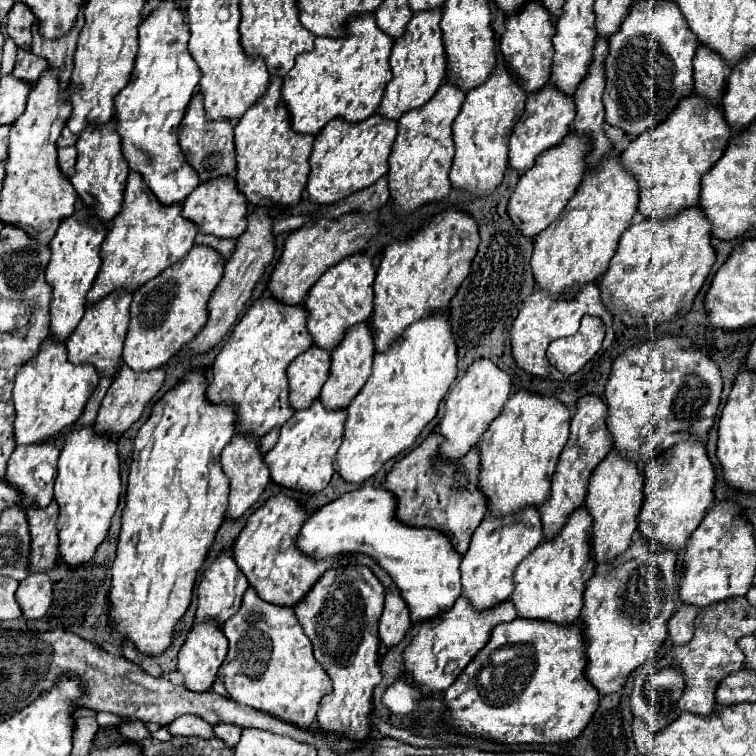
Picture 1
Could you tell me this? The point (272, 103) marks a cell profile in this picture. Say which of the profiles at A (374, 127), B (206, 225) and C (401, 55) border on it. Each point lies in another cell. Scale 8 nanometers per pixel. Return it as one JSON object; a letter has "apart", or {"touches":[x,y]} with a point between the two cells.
{"A":{"touches":[309,164]},"B":{"touches":[241,190]},"C":"apart"}

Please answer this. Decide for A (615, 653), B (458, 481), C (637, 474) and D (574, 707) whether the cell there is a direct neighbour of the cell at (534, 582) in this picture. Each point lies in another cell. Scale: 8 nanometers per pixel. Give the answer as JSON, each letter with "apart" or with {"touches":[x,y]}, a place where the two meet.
{"A":{"touches":[584,591]},"B":"apart","C":{"touches":[591,533]},"D":{"touches":[547,620]}}

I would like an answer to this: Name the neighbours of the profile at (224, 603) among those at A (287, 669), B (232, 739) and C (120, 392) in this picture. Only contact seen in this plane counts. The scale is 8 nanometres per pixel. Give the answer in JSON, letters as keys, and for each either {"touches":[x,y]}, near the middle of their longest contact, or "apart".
{"A":{"touches":[238,606]},"B":"apart","C":"apart"}

